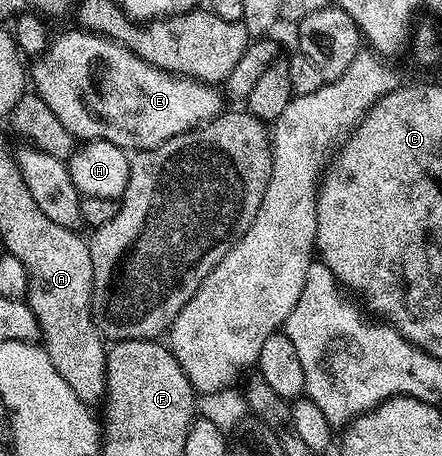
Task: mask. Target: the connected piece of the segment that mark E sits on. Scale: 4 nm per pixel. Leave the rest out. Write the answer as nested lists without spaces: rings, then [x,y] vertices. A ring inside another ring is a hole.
[[[87,28],[68,30],[60,39],[53,41],[48,50],[31,67],[30,82],[34,93],[50,107],[50,112],[77,140],[109,142],[129,152],[153,150],[166,140],[189,130],[197,130],[207,122],[213,122],[225,109],[226,98],[210,82],[187,78],[185,74],[171,74],[154,64],[142,60],[133,50],[126,48],[115,38],[105,38]]]

